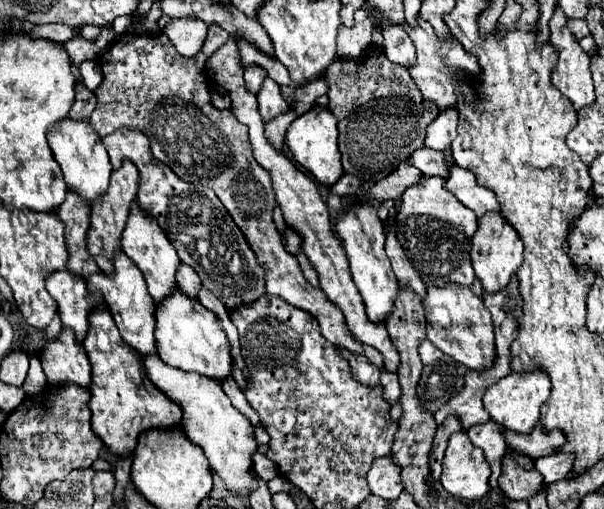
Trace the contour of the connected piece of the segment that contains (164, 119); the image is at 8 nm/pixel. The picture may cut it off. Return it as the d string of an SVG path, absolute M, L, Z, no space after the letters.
M210 25L204 53L182 57L164 33L120 35L98 57L102 83L94 91L98 103L92 111L90 123L102 137L116 131L116 127L140 129L148 137L154 157L168 165L182 181L214 189L266 271L266 293L282 297L284 301L312 313L320 323L322 335L338 349L364 355L362 345L354 341L348 331L340 309L328 303L320 287L312 287L306 281L296 257L280 245L282 239L272 221L272 209L276 207L272 183L252 157L248 131L240 121L236 121L232 111L218 111L210 103L210 81L206 75L208 71L204 69L204 57L214 53L224 45L224 41L228 41L228 33L218 25Z

